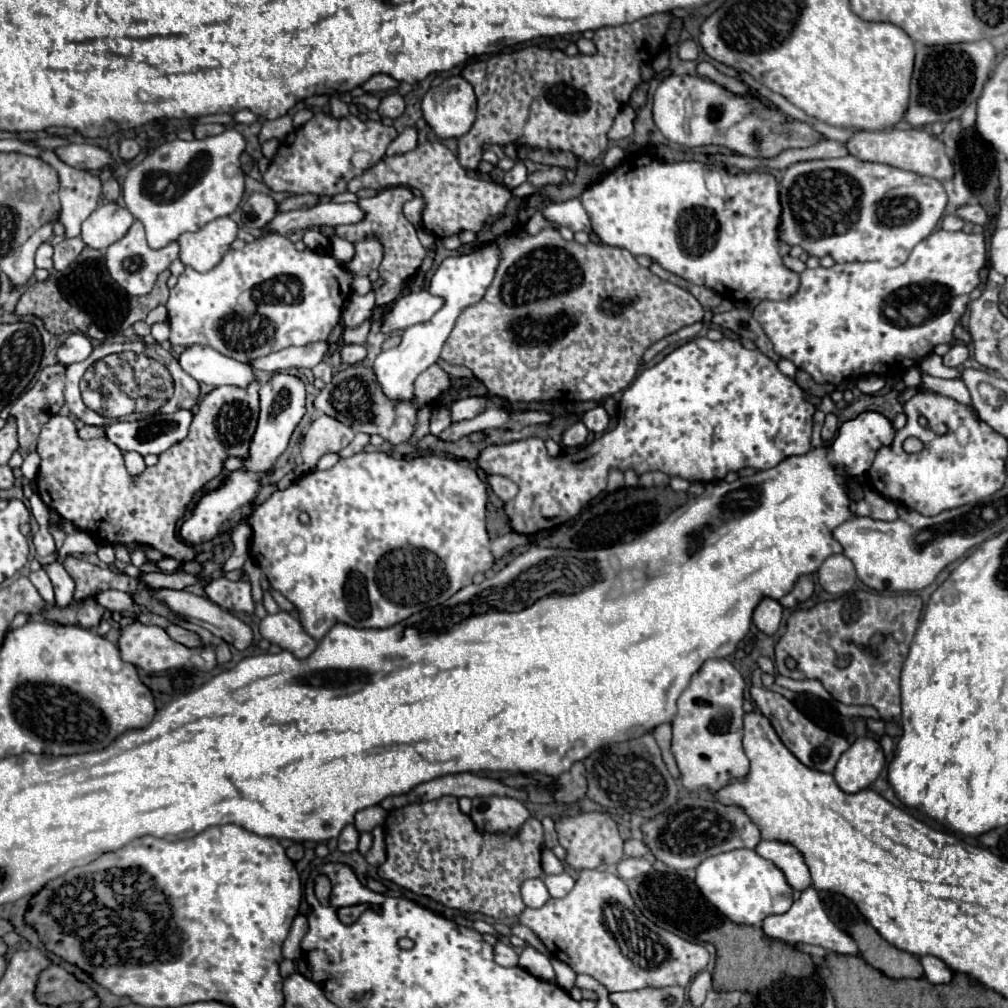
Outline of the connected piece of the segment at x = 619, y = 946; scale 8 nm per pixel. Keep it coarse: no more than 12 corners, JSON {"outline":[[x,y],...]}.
{"outline":[[583,869],[519,917],[609,991],[687,985],[703,945],[657,927],[627,883]]}

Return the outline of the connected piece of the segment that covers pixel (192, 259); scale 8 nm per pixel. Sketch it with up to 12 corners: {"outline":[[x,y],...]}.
{"outline":[[219,217],[179,237],[179,259],[209,271],[237,237]]}

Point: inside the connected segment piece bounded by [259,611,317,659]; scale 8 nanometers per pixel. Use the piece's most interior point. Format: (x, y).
(282, 628)

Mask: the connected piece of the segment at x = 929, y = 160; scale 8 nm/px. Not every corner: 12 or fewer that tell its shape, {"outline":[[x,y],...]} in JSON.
{"outline":[[923,129],[857,131],[847,149],[939,181],[955,177],[945,143]]}

